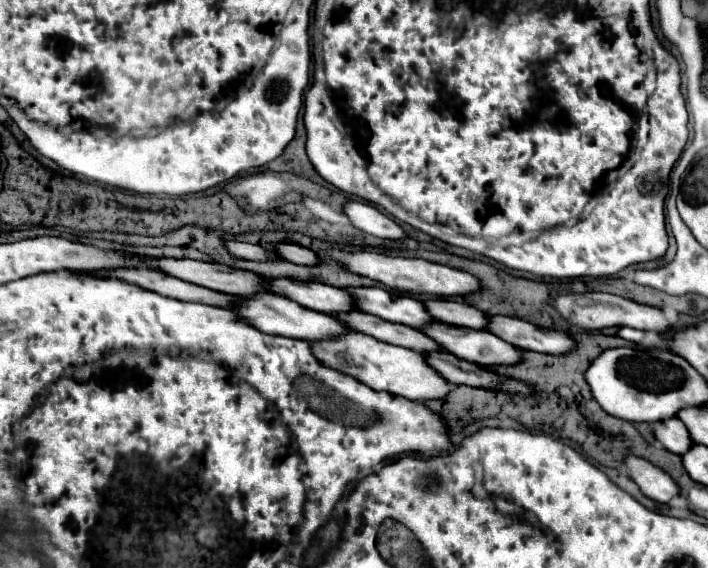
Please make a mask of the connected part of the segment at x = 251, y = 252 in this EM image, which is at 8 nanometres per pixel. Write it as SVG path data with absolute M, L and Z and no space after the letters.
M224 242L226 250L236 256L236 258L244 258L244 260L266 260L270 256L274 256L270 250L262 248L262 246L254 246L254 244L246 244L246 242Z

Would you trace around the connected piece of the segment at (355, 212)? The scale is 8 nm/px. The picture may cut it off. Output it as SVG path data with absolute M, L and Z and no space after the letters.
M348 200L342 206L344 216L350 220L350 224L370 236L378 236L378 238L390 238L390 240L398 240L404 238L404 230L388 216L384 216L376 206L366 204L366 202L356 202L356 200Z

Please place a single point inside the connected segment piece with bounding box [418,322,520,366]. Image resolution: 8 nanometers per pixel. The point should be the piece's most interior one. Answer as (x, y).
(479, 346)

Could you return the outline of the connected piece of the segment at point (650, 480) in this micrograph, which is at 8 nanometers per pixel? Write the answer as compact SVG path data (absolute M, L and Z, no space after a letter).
M630 454L630 456L624 456L622 464L628 468L628 476L640 486L644 496L656 502L670 502L670 498L678 494L676 482L658 466L650 464L648 460Z

